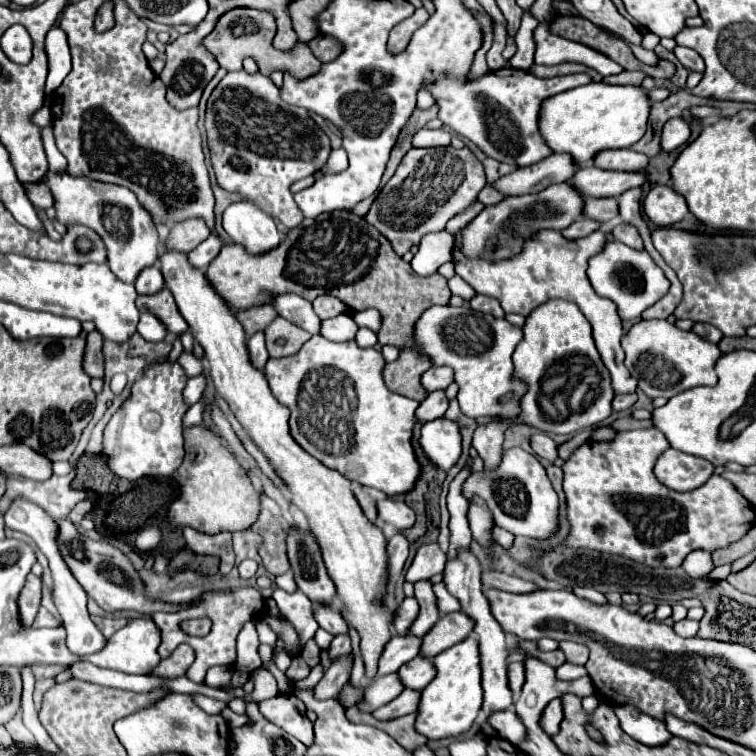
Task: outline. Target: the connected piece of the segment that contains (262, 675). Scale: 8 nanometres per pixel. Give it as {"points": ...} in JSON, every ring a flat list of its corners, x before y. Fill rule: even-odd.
{"points":[[256,669,250,673,252,675,252,681,254,681,254,691,250,695,244,695,244,691,236,691,236,697,246,697,246,699,252,699,252,701,264,701,268,697,274,697,278,691,278,685,276,685,276,679,272,673,268,673,266,669]]}

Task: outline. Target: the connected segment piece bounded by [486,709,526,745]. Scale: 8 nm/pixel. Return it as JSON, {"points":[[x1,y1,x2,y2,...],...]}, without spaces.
{"points":[[504,709,504,711,494,711,488,719,486,719,498,733,502,739,508,739,510,743,520,743,520,739,524,739,524,725,520,723,518,715,514,709]]}

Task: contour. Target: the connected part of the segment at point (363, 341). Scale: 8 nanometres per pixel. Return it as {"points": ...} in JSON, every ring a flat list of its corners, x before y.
{"points":[[362,327,362,329,358,329,356,343,358,343,360,347,374,347,374,345,376,345,376,333]]}

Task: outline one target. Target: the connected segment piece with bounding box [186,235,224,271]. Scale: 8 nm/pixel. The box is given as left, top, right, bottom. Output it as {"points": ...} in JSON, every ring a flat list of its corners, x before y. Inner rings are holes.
{"points":[[210,235,206,241,202,241,196,249,192,249,186,257,188,257,188,263,194,267,194,269,200,269,200,271,206,271,208,263,220,253,224,241,216,235]]}

